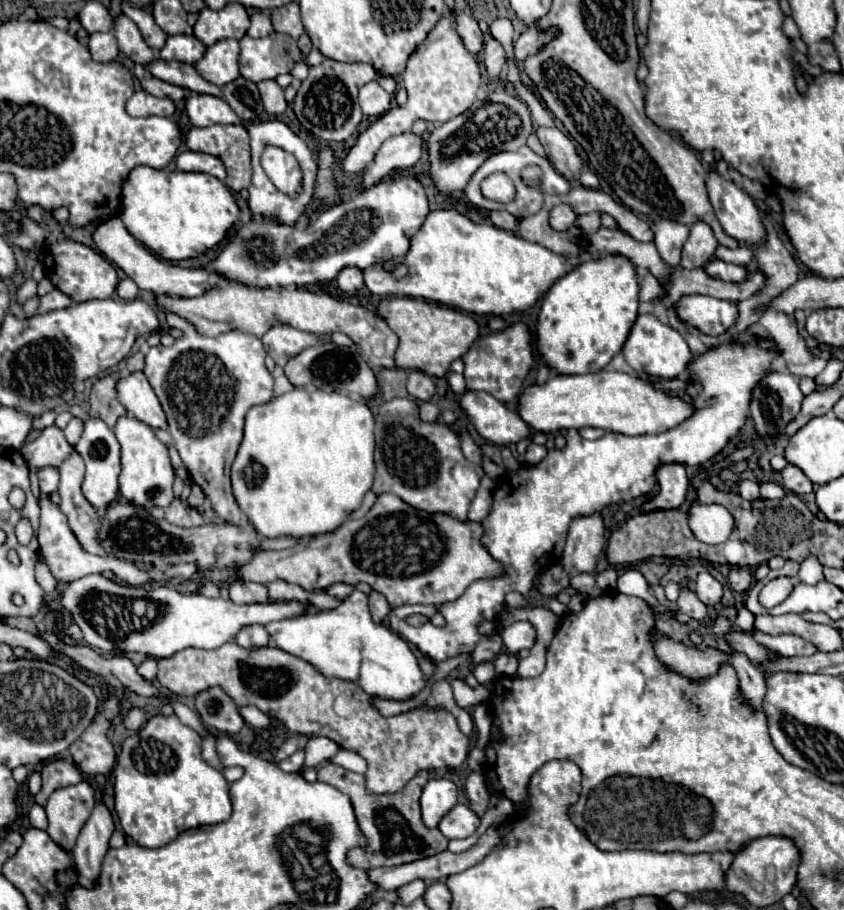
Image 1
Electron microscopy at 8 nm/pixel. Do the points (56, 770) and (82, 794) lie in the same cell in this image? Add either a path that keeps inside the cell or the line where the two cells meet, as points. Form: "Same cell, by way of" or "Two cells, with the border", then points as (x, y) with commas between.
Two cells, with the border (44, 806), (53, 794), (53, 791), (71, 785), (78, 785), (86, 778)

